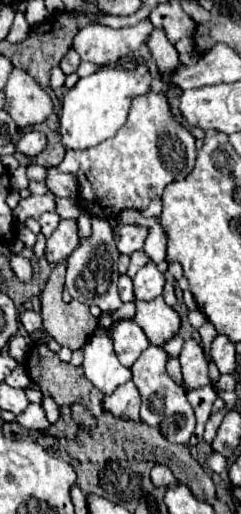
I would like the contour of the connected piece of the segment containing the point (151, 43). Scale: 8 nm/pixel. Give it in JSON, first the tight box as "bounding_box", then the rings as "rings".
{"bounding_box":[148,30,182,96],"rings":[[[154,30],[152,32],[152,38],[148,40],[148,48],[150,48],[150,54],[152,54],[154,62],[156,62],[156,68],[158,68],[158,74],[160,74],[162,84],[166,84],[176,96],[180,96],[182,90],[172,82],[172,74],[180,66],[176,48],[168,42],[166,34],[160,32],[160,30]]]}

